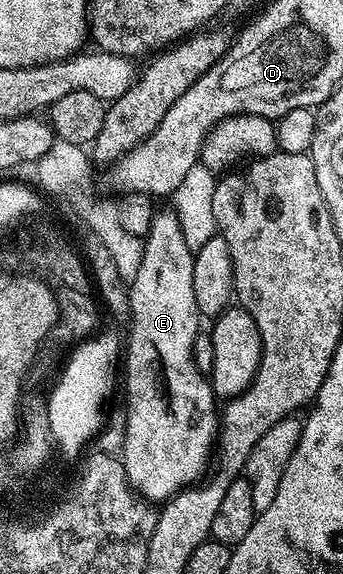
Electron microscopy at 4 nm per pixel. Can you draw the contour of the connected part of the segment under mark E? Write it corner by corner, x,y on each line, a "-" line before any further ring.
165,207
162,213
161,210
154,212
149,233
143,238
141,262
137,268
136,275
134,275
131,284
128,286
131,320
127,325
129,327
129,341
127,337
127,348
123,353
123,367
125,363
125,402
123,402
125,411
125,446
121,448
119,456
122,465
125,467
125,474
129,484
150,503
164,503
169,498
174,497
180,489
187,489
191,485
198,484
210,472
211,458
214,456
215,446
219,440
219,405
216,405
218,402
215,400
212,384
207,380
206,374
200,373
193,362
193,344
199,332
199,326
197,326
199,314
195,307
195,291
191,284
193,255
194,250
189,248
177,214
173,212
172,208

